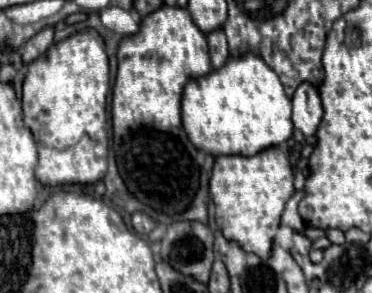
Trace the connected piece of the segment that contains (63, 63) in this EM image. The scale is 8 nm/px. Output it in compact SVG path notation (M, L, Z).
M94 29L78 31L60 43L54 43L48 53L40 55L36 61L28 63L24 77L24 123L30 127L38 145L38 167L36 177L44 185L64 185L64 183L96 183L106 173L108 157L108 131L106 131L106 95L110 89L108 57L104 51L104 41Z

